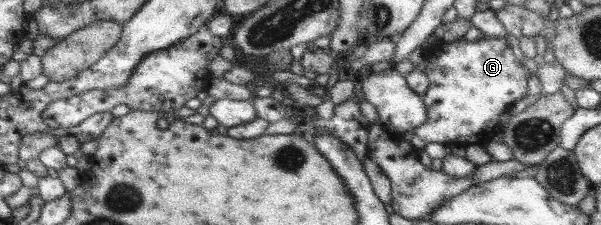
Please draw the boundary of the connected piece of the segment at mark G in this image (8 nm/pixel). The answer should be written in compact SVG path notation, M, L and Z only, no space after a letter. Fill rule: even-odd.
M486 36L483 40L478 40L475 42L467 41L466 39L458 39L454 42L443 42L438 41L438 44L434 44L430 49L425 52L425 60L428 61L426 64L425 74L428 77L429 86L427 91L423 94L422 100L426 105L427 110L427 119L424 121L424 124L417 126L414 129L414 139L409 142L414 146L416 150L423 150L429 142L439 142L440 144L447 145L462 145L467 146L474 142L484 143L488 141L490 138L496 134L496 130L498 129L500 114L503 112L507 112L511 106L513 106L517 101L523 98L526 94L528 78L530 77L530 73L528 69L524 66L520 66L519 62L516 59L514 53L512 53L512 49L507 45L507 42L501 38L494 38Z

